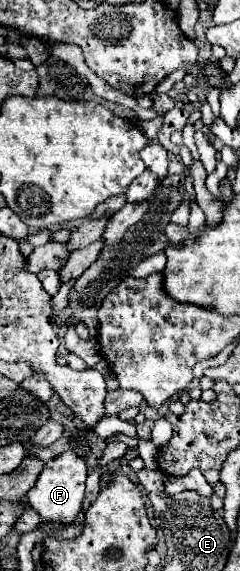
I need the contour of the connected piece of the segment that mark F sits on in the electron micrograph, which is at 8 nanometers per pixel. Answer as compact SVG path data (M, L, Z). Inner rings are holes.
M66 451L66 453L62 453L62 455L54 457L54 459L50 459L44 465L44 469L42 469L36 485L26 495L28 505L34 507L34 509L38 509L42 521L70 523L70 521L76 519L76 515L82 509L86 477L88 477L88 471L86 471L84 459L78 453L74 453L74 451Z

